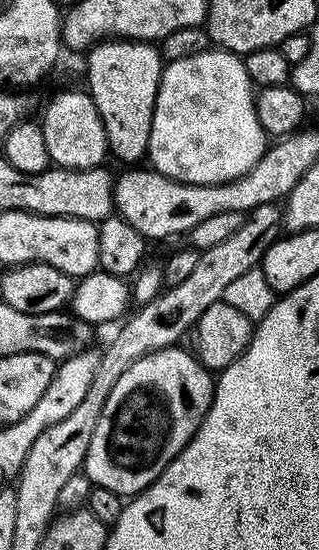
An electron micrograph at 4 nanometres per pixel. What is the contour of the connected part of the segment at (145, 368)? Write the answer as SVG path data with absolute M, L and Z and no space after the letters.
M175 345L151 352L135 360L115 380L115 388L111 388L111 396L103 404L99 424L95 424L83 467L85 477L94 487L102 486L124 496L140 495L197 435L213 402L215 378L188 349L181 349Z

